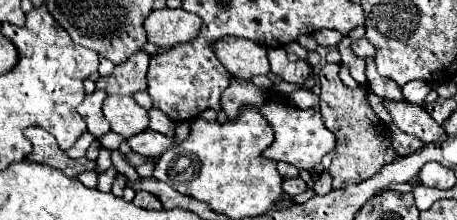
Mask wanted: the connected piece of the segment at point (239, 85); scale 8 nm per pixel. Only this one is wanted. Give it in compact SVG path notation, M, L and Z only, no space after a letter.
M232 78L232 84L222 94L222 108L224 108L226 116L230 120L234 120L238 116L240 106L244 106L244 104L260 106L260 104L264 104L264 100L266 100L264 90L260 90L258 86L254 86L248 80L244 82L244 80Z

